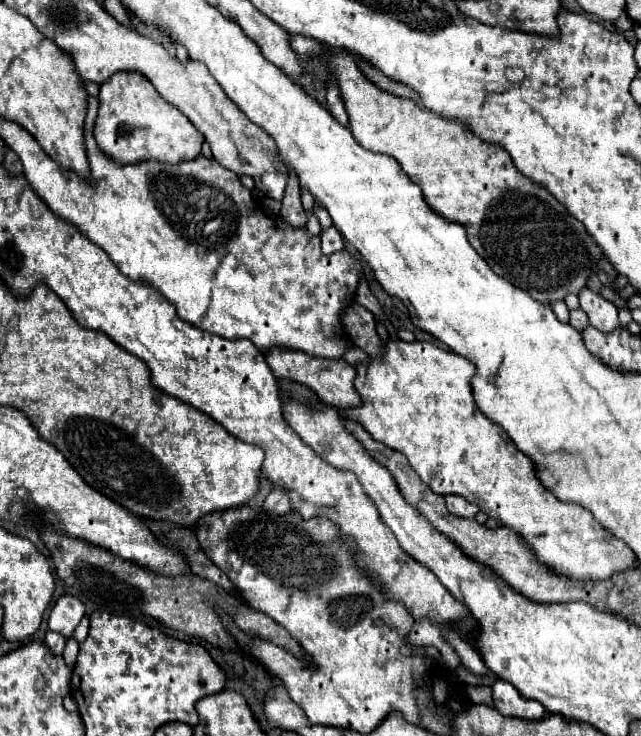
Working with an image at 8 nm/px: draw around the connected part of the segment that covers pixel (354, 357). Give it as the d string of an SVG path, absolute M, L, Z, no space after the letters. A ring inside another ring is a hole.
M358 347L351 348L351 350L348 350L344 356L345 361L354 367L356 367L358 363L361 363L361 362L369 363L370 361L369 357L370 356L368 354L363 352Z

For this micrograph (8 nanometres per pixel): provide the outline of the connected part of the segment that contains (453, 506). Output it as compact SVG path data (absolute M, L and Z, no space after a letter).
M455 494L445 496L445 502L447 502L447 510L449 510L451 514L459 516L459 518L473 518L473 516L479 512L479 508L477 508L475 504L471 504L471 502L467 502L465 498L455 496Z

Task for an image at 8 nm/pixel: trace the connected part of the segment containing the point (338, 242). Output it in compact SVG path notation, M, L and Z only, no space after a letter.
M331 226L329 230L321 232L321 246L323 246L323 254L329 256L329 254L335 254L335 252L343 250L345 248L345 240L343 240L341 232L335 226Z

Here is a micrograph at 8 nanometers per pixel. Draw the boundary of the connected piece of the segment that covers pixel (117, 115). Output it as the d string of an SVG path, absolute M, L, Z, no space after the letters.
M119 72L101 84L99 116L93 128L97 146L117 164L137 164L143 160L157 160L165 164L191 162L201 154L205 142L203 134L195 130L187 116L163 102L151 82L139 72Z

